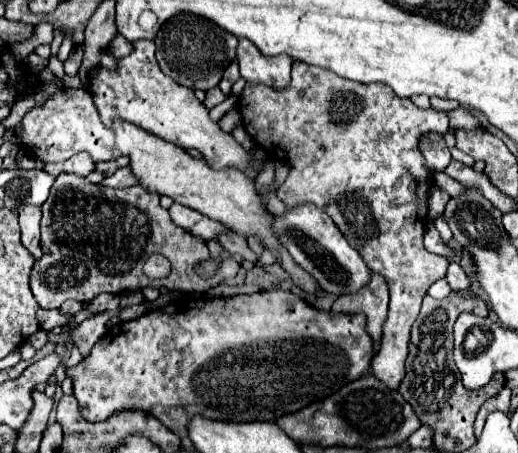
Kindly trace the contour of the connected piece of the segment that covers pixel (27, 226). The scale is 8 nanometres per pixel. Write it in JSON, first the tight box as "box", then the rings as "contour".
{"box":[16,206,42,260],"contour":[[[20,206],[16,208],[18,222],[22,230],[22,244],[38,260],[42,256],[40,248],[40,206]]]}

